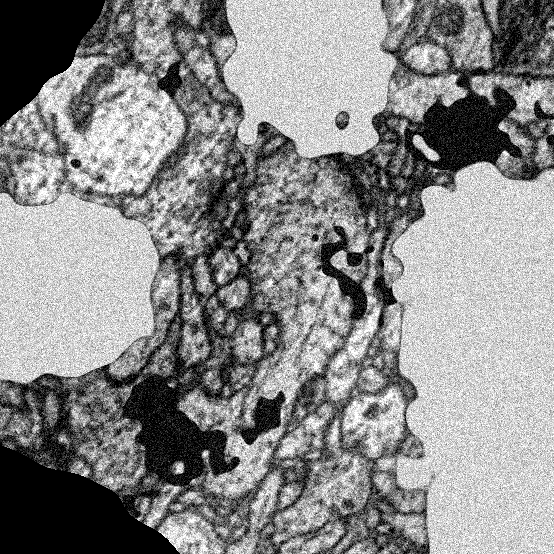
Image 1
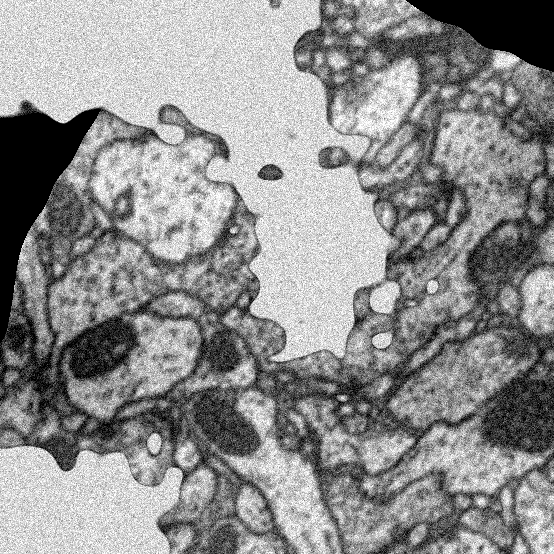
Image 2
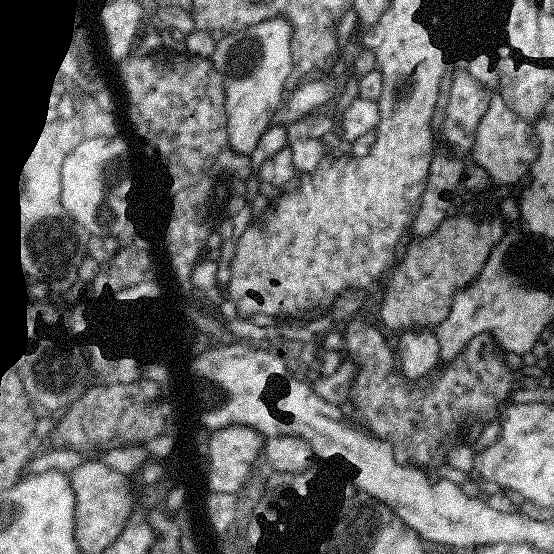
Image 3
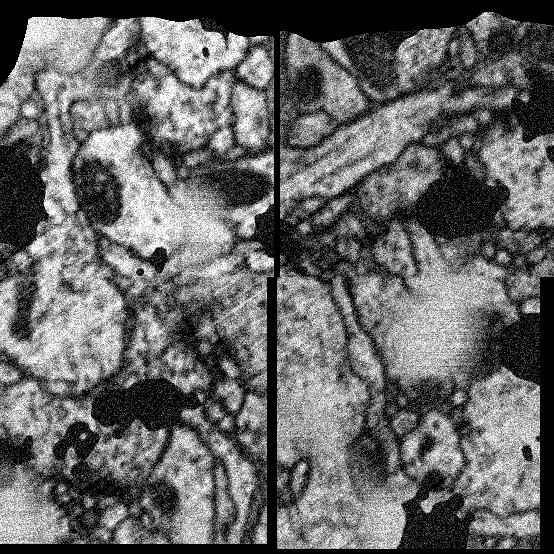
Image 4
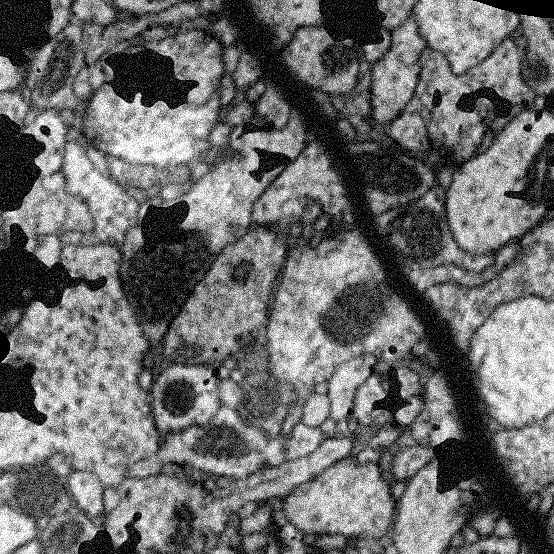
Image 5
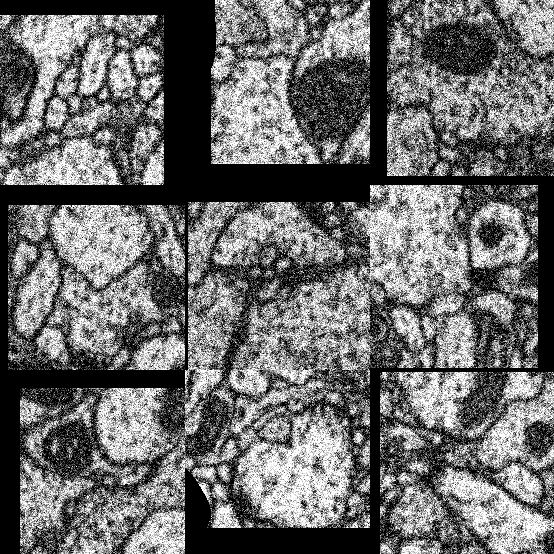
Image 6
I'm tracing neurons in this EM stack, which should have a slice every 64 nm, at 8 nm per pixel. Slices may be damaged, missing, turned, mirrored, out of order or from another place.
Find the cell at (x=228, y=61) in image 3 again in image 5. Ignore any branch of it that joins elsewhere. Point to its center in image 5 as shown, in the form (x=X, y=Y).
(x=435, y=508)

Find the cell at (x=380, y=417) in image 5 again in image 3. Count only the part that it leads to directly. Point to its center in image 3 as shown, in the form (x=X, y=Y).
(x=308, y=152)

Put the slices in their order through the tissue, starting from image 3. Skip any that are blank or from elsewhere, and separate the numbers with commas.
3, 1, 4, 2, 6, 5

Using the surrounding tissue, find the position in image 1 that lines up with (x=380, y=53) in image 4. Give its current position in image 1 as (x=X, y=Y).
(x=528, y=28)

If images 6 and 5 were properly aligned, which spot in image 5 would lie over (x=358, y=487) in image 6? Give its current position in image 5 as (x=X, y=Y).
(x=223, y=113)

